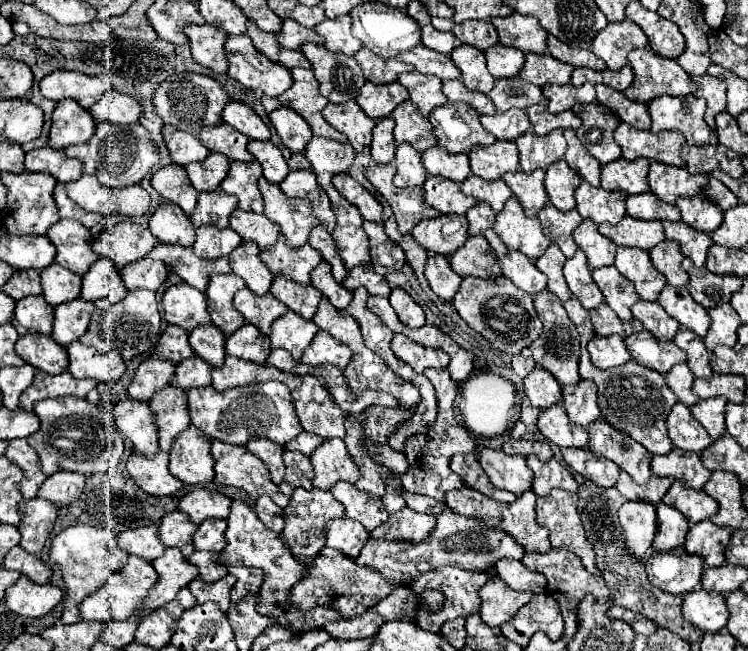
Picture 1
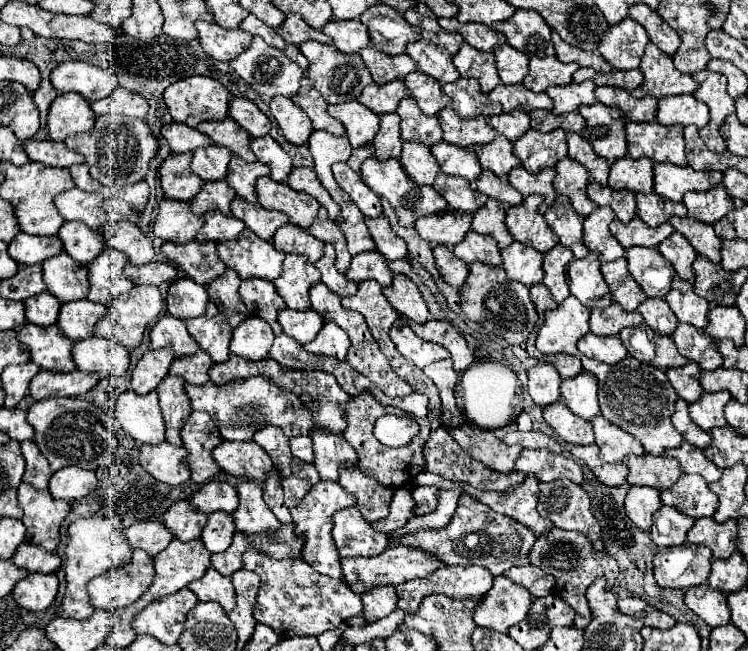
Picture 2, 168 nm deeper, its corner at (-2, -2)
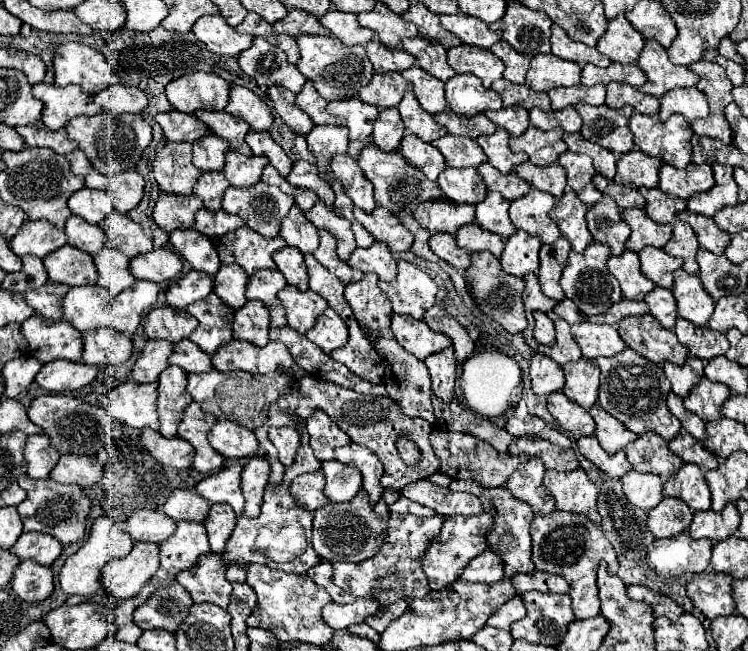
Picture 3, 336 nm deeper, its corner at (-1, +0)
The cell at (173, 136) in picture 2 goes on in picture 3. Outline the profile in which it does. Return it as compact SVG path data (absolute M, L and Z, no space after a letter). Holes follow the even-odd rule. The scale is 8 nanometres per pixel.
M179 111L159 113L159 115L155 115L155 121L161 125L167 141L193 143L199 137L205 137L209 133L207 125L197 121L195 115L187 115L187 113L179 113Z

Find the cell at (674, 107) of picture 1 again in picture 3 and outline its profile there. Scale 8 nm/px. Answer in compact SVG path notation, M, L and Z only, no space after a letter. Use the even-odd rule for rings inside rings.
M695 87L669 91L659 101L661 101L661 109L659 109L661 121L667 121L675 113L683 115L689 123L695 119L705 119L709 115L707 97L701 91L697 91Z

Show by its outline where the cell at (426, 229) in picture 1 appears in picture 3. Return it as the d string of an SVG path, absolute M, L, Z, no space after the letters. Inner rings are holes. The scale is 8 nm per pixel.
M447 199L429 201L425 205L419 205L413 211L415 221L427 229L429 233L451 233L455 235L461 225L475 221L475 207L473 205L457 205L449 203Z

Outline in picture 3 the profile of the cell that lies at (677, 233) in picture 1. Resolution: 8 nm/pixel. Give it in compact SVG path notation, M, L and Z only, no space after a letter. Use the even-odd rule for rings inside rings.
M683 211L683 213L677 213L675 215L681 223L687 223L691 225L691 229L695 231L697 235L697 241L703 249L715 253L715 255L723 255L725 251L725 245L729 245L731 241L731 235L721 231L715 221L711 217L703 217L703 215L697 215L697 213L689 213L689 211Z

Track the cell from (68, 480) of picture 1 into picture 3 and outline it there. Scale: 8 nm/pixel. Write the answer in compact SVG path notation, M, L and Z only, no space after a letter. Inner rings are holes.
M65 455L51 471L51 479L57 483L77 483L81 487L95 485L101 479L103 467L97 457L85 455Z

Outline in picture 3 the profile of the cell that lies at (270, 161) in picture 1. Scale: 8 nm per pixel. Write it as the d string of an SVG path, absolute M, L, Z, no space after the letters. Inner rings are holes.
M249 131L245 137L247 145L251 147L253 155L265 155L269 159L269 163L279 171L281 177L287 177L291 171L291 159L283 153L283 149L273 141L273 137L269 135L269 131Z

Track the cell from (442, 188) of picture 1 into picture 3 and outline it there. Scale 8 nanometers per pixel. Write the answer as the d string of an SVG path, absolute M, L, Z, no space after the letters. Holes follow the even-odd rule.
M447 167L437 177L437 185L441 187L441 191L449 201L461 203L461 205L477 205L485 199L485 193L487 193L481 177L475 179L475 169L471 167L467 169ZM475 183L477 183L477 195L475 195Z

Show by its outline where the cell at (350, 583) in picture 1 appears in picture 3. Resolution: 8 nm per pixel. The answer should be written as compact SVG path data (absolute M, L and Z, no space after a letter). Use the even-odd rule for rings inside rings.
M489 513L445 517L441 533L433 541L429 541L429 545L421 557L421 569L425 571L431 589L443 589L445 585L453 583L457 579L457 573L461 573L461 569L475 555L481 555L483 549L487 549L485 537L491 531L491 525L493 525L493 517L489 517Z

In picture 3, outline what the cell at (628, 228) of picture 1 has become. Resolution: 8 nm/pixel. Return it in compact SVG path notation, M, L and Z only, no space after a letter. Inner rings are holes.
M625 209L621 211L621 219L631 227L631 235L625 241L625 249L629 251L639 251L647 245L663 247L671 239L671 225L651 221L643 209Z

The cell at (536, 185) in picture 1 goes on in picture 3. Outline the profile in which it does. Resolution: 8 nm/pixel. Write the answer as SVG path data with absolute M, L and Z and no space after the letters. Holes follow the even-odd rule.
M525 161L515 167L515 173L531 183L535 189L551 193L555 199L559 199L565 191L565 169L559 163L553 163L549 167L537 167L531 161Z

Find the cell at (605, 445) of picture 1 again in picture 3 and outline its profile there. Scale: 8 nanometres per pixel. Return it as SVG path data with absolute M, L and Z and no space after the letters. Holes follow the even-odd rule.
M593 405L593 409L589 413L597 425L595 437L607 453L617 453L617 451L625 449L627 443L637 439L637 435L633 431L629 431L625 425L621 425L621 421L613 419L613 415L605 413L599 405Z

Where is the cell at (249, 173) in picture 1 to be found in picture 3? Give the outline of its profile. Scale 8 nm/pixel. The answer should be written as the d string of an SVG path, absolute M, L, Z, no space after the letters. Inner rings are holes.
M229 151L225 155L225 179L233 185L233 187L249 187L259 183L261 171L269 161L265 157L245 157L237 151Z

